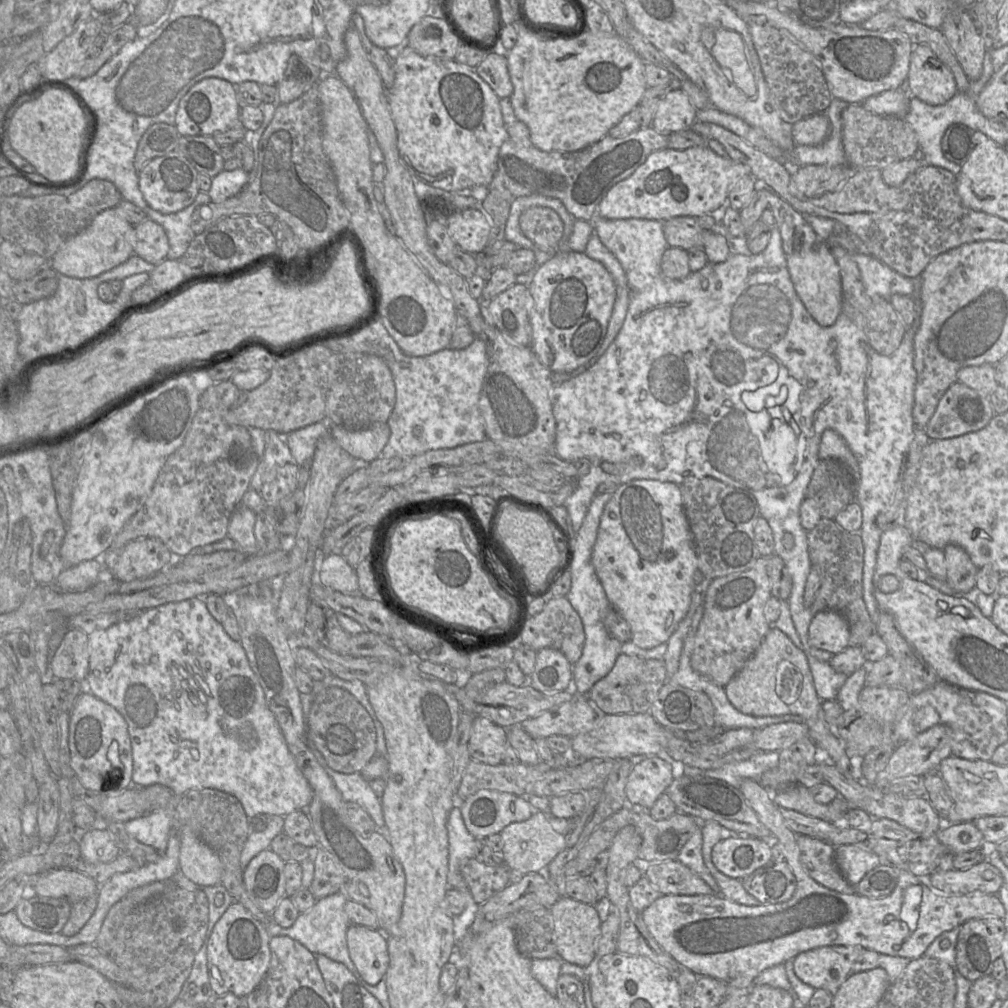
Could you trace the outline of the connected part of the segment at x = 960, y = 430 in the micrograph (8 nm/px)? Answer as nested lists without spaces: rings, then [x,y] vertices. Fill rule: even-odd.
[[[962,382],[952,383],[926,425],[930,440],[948,439],[985,427],[995,414],[989,396]]]

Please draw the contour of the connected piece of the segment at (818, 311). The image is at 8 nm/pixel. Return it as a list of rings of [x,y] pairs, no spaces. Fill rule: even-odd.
[[[772,191],[768,202],[781,232],[789,274],[797,295],[818,325],[832,326],[841,313],[842,286],[840,269],[830,244],[815,233],[802,213],[778,194]]]

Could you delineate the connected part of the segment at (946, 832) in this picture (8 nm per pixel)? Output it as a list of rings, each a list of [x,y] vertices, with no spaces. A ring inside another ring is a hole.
[[[973,821],[943,824],[936,835],[952,855],[982,849],[984,844],[983,835]]]

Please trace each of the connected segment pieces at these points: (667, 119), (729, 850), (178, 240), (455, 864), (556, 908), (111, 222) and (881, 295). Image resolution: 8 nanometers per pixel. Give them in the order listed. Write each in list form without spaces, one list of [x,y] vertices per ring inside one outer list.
[[[674,89],[659,102],[651,126],[660,134],[682,132],[697,121],[697,112],[688,95]]]
[[[749,835],[726,836],[713,846],[712,861],[724,875],[742,880],[772,862],[771,846]]]
[[[199,192],[194,202],[185,209],[173,214],[161,214],[148,207],[144,207],[149,219],[155,221],[163,227],[168,237],[169,252],[168,260],[180,260],[196,236],[191,229],[191,218],[195,210],[211,202],[206,192]]]
[[[453,807],[447,819],[448,833],[448,888],[469,892],[468,886],[460,873],[460,864],[465,859],[475,858],[475,838],[468,832],[459,807]]]
[[[560,897],[550,908],[553,917],[553,943],[558,958],[581,967],[587,967],[596,957],[596,945],[600,936],[601,921],[594,905],[582,903],[570,897]]]
[[[116,208],[99,213],[81,233],[69,239],[50,260],[50,266],[70,278],[94,278],[126,262],[134,254],[134,225]]]
[[[853,253],[866,294],[871,299],[887,299],[894,294],[911,296],[914,280],[893,270],[871,254]]]

